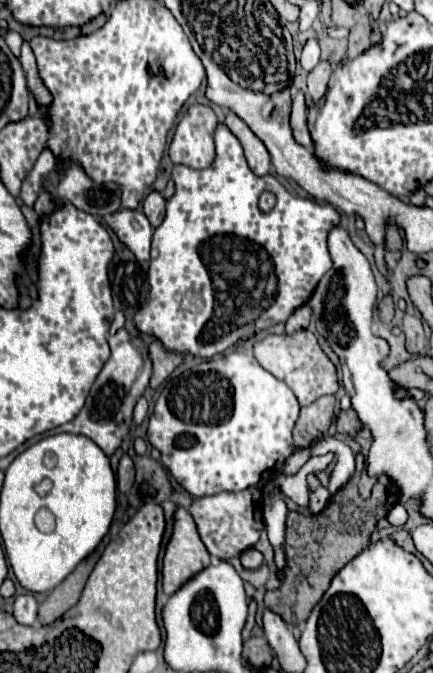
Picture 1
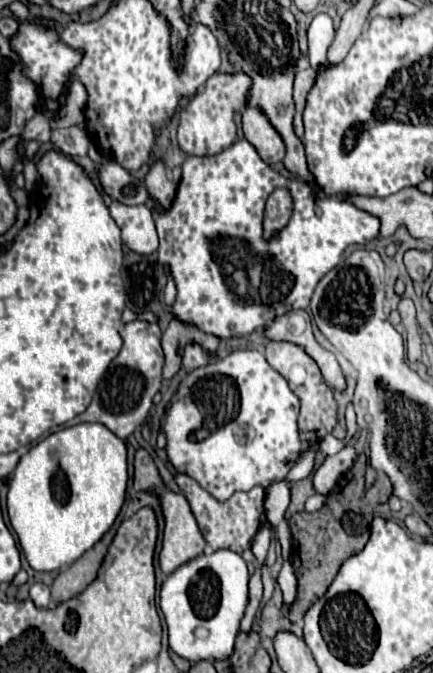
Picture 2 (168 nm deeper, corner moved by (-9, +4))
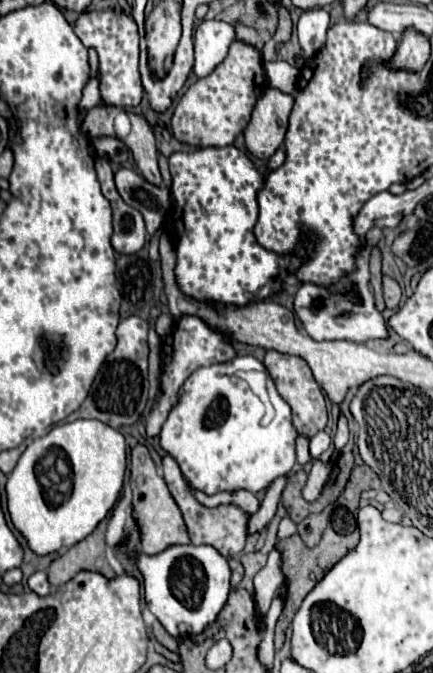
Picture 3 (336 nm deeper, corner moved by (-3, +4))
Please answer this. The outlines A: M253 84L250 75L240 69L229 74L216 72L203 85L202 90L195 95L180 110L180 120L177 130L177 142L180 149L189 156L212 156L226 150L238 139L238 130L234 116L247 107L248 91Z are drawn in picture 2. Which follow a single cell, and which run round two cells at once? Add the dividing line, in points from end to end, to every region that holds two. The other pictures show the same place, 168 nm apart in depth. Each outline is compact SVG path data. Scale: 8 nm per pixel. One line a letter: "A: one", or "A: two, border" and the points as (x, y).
A: one

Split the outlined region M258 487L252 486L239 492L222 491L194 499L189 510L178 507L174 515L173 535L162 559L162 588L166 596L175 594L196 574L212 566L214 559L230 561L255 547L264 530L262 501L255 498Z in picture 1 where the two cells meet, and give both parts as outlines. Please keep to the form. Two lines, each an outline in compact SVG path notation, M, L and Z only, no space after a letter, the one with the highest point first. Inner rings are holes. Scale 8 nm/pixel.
M252 486L239 492L222 491L213 496L194 499L188 512L207 547L209 554L217 561L230 561L240 557L245 550L254 548L264 530L262 501L255 498L259 486Z
M178 507L174 516L173 535L166 545L165 556L162 559L162 588L168 597L175 594L179 588L187 584L196 574L214 564L214 559L209 554L205 544L203 544L203 540L201 540L193 516L183 507Z

